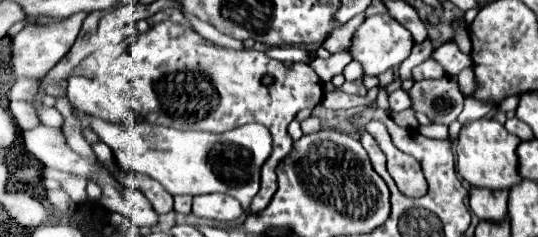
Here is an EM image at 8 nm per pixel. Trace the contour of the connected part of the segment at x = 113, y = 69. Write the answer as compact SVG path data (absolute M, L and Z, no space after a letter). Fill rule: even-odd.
M174 22L154 24L111 63L105 61L105 52L92 53L89 78L100 88L100 98L106 96L108 110L111 103L122 98L126 100L124 106L128 104L128 108L148 124L204 132L226 132L250 122L264 124L272 132L274 152L262 168L262 184L258 196L254 196L250 204L250 212L264 210L276 192L274 170L292 150L286 126L300 110L314 108L324 95L323 82L310 64L298 62L286 66L262 50L230 50L216 46L194 30ZM264 76L272 76L274 82L270 86L262 84Z

